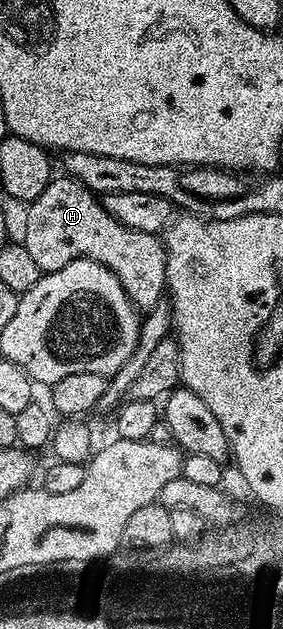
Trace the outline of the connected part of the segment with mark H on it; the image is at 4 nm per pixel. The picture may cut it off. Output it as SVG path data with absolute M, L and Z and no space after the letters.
M68 174L54 175L49 181L47 190L43 190L43 194L39 194L39 198L28 201L26 208L29 209L25 212L23 243L25 249L31 253L35 266L39 266L41 273L63 270L63 266L67 266L72 260L99 262L103 266L107 266L107 270L111 270L111 274L115 274L115 278L119 278L127 298L131 298L131 302L141 314L149 313L155 304L166 295L167 258L162 237L160 235L152 236L139 230L131 230L127 226L123 226L123 222L111 218L111 214L107 214L107 210L101 205L97 193L87 186L83 186L72 176Z

